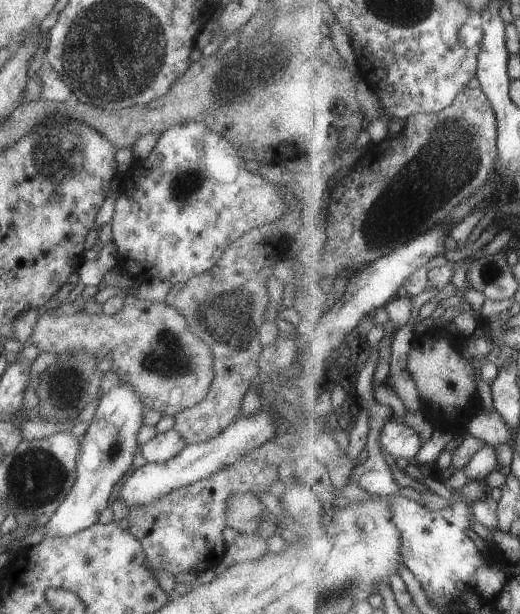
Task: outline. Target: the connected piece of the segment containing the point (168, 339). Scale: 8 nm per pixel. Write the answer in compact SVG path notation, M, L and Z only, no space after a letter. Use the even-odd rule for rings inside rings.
M131 290L124 296L124 306L115 315L104 313L88 315L85 312L76 314L53 315L52 310L39 316L32 329L28 342L36 347L45 357L64 354L70 350L89 351L96 359L111 357L110 370L119 377L119 383L132 387L141 398L142 406L155 410L161 415L175 416L184 409L193 407L200 402L208 392L210 381L213 379L211 371L211 352L205 344L191 335L184 317L174 308L165 303L156 303L144 299L136 299Z

